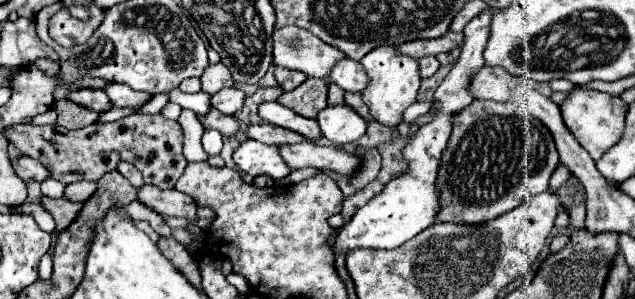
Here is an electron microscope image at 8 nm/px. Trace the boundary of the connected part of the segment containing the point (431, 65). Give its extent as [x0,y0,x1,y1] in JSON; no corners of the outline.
[419,56,439,78]

